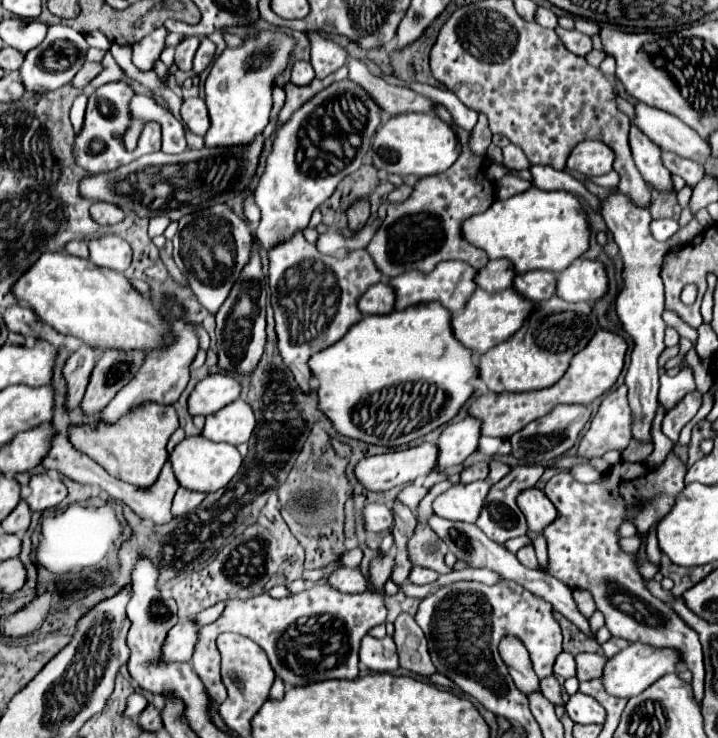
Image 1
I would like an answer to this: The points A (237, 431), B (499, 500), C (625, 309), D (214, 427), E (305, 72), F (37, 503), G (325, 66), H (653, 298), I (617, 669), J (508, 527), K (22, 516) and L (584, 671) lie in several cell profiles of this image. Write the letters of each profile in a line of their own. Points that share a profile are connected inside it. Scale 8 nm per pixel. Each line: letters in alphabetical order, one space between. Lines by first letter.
A D
B J
C H
E
F
G
I
K
L

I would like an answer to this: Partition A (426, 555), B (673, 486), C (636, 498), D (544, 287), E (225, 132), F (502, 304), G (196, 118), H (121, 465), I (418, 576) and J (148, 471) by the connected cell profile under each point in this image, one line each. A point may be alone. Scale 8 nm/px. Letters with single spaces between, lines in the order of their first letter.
A
B C
D
E
F
G
H J
I

